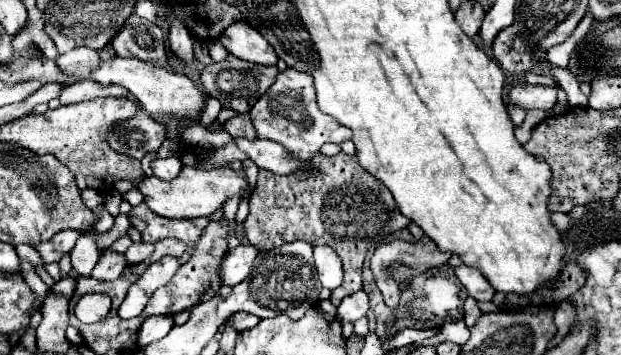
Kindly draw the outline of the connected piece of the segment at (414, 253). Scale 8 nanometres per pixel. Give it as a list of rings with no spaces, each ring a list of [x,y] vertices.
[[[422,237],[416,243],[406,243],[406,241],[392,241],[386,245],[380,245],[372,259],[370,259],[370,269],[376,277],[376,265],[390,265],[392,261],[400,261],[420,273],[446,265],[450,259],[450,253],[442,253],[436,243],[430,237]]]

